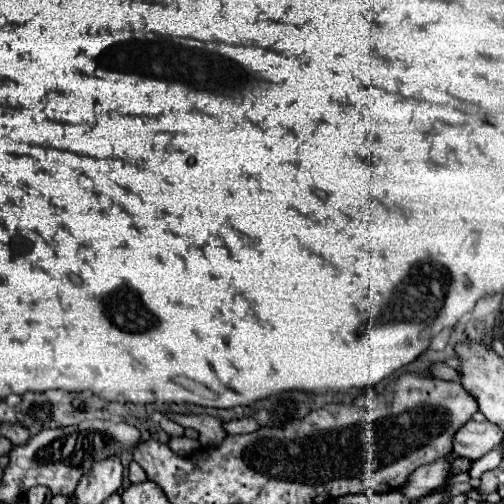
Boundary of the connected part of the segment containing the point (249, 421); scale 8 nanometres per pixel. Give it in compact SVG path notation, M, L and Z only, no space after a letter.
M240 418L240 420L232 420L224 424L224 430L228 434L244 434L244 432L256 432L258 430L258 422L254 418Z

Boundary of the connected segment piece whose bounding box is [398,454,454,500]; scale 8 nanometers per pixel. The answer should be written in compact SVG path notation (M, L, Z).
M452 454L444 456L444 458L438 458L434 460L432 464L424 464L420 466L416 472L412 472L412 476L408 478L408 482L398 488L404 496L408 496L410 500L414 498L424 498L432 492L436 492L438 488L444 486L444 480L450 472L450 466L452 466Z

